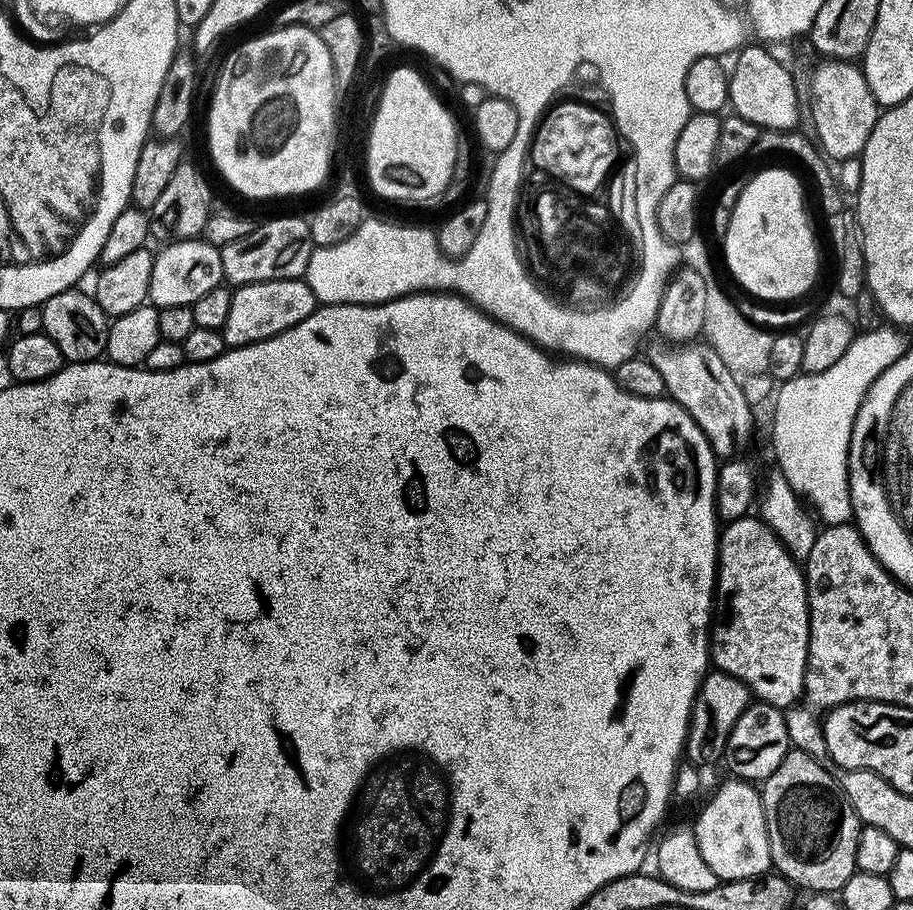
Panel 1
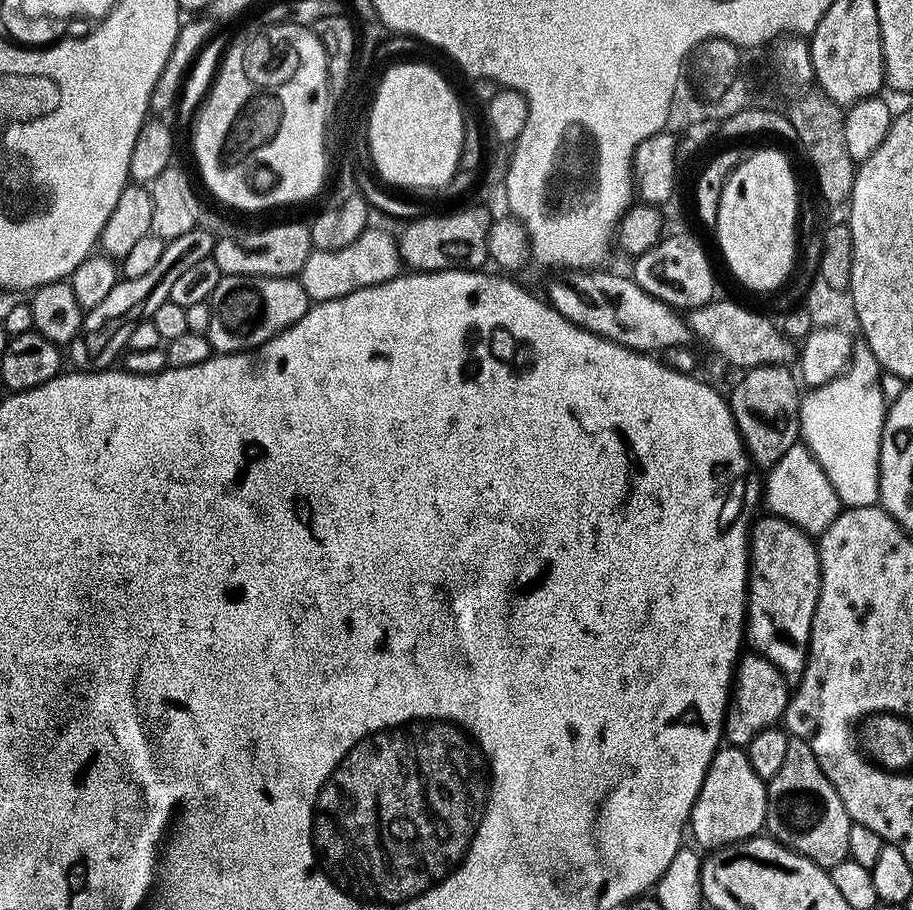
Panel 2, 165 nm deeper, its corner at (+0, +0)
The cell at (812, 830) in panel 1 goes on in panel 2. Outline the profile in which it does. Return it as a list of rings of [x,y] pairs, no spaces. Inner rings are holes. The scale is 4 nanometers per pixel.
[[[789,739],[786,759],[767,785],[766,828],[775,839],[825,870],[848,859],[852,819],[846,814],[846,806],[842,806],[842,798],[838,798],[838,790],[834,790],[830,778],[826,778],[814,750],[810,750],[805,740]]]

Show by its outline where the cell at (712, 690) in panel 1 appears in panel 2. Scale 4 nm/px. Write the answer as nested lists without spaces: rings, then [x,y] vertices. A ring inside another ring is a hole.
[[[745,651],[737,660],[736,675],[732,677],[732,695],[724,716],[723,739],[732,746],[746,746],[757,734],[762,734],[762,730],[777,727],[783,721],[789,699],[790,681],[784,672],[759,652]]]

